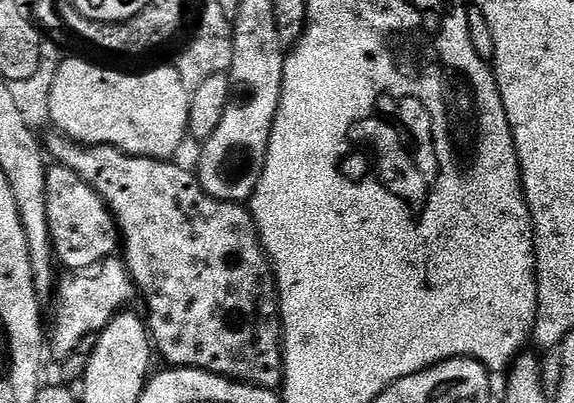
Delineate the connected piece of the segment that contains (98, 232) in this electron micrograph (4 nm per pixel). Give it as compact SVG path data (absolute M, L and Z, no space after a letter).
M53 164L47 169L47 224L51 224L56 261L66 271L86 270L118 253L117 221L95 188L87 180L79 180L71 168Z

